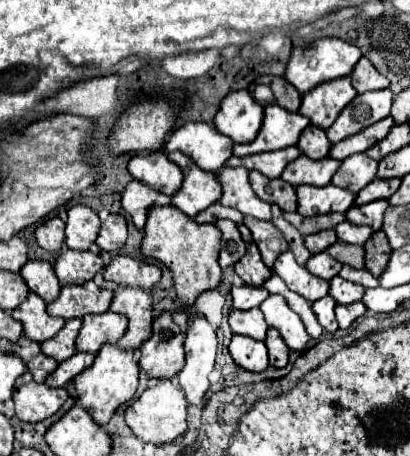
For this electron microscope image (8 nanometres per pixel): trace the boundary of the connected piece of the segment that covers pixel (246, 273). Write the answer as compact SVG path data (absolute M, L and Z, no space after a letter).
M244 223L238 225L240 233L242 233L242 239L248 247L246 251L246 257L242 257L238 263L236 263L236 273L244 279L246 285L252 285L252 287L262 287L264 281L272 275L272 271L264 265L262 257L260 257L260 251L256 247L256 243L252 241L252 235L248 231L248 227Z

